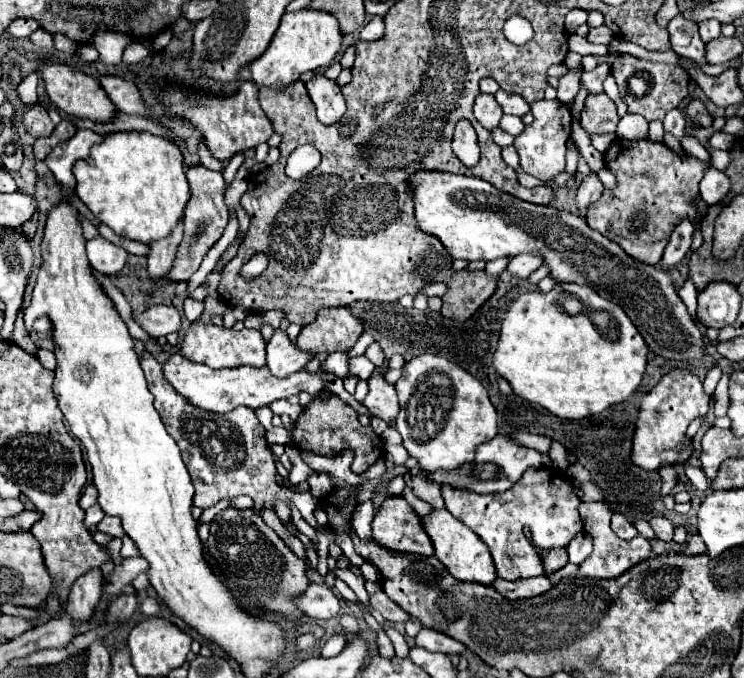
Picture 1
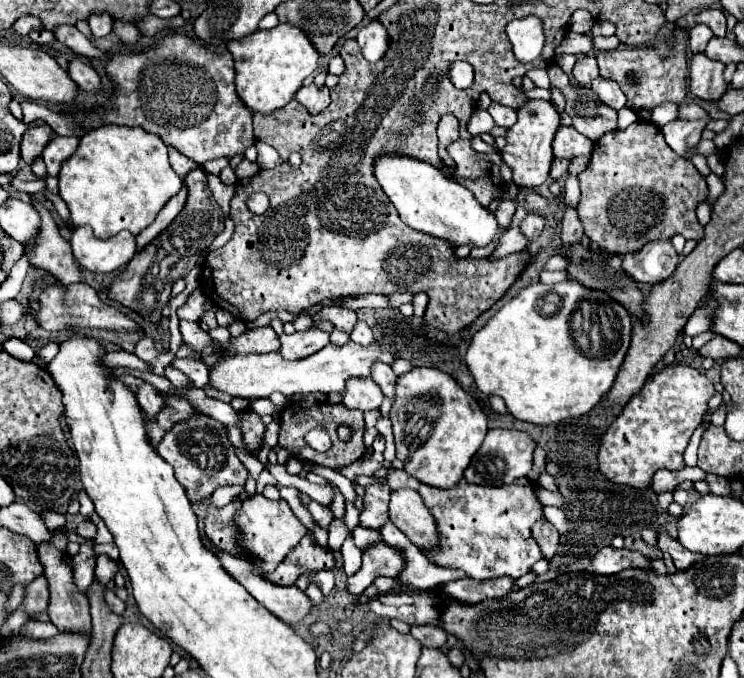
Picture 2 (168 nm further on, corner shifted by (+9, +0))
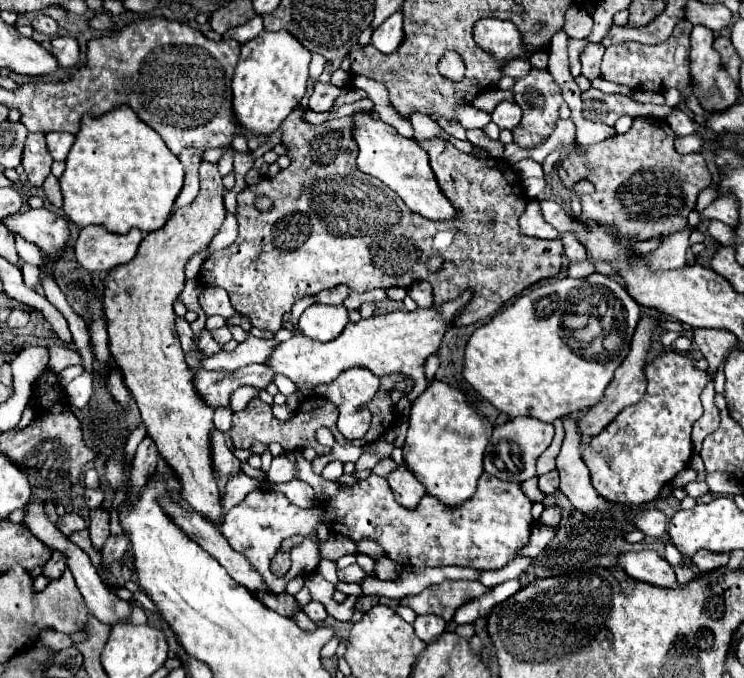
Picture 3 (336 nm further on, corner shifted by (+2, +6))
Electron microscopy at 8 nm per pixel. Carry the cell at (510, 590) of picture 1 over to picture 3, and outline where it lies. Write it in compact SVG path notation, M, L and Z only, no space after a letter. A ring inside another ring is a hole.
M445 581L439 585L427 587L419 595L403 597L401 605L411 607L417 615L433 613L437 617L443 617L445 621L451 621L457 607L461 607L465 601L475 599L487 591L489 589L479 581Z

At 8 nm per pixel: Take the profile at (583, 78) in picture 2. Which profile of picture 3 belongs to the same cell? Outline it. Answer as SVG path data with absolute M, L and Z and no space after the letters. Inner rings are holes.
M589 43L579 61L581 61L581 75L585 75L589 81L597 79L599 77L599 67L601 67L601 59L603 59L603 53L605 53L605 47L601 43Z

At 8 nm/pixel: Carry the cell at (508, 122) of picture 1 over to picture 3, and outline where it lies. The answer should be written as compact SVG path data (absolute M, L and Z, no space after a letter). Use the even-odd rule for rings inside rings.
M459 105L459 107L455 107L455 119L465 129L475 129L475 127L481 129L491 121L491 115L481 109L475 109L471 105Z

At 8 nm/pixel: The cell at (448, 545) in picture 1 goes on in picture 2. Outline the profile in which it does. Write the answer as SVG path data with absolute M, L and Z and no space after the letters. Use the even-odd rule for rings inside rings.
M398 489L390 495L390 521L424 553L438 549L434 517L422 503L418 491Z

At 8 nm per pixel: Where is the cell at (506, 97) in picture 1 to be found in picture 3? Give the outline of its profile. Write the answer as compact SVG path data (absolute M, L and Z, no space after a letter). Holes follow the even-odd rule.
M501 101L491 113L491 121L497 123L499 129L515 129L521 121L521 109L513 101Z

